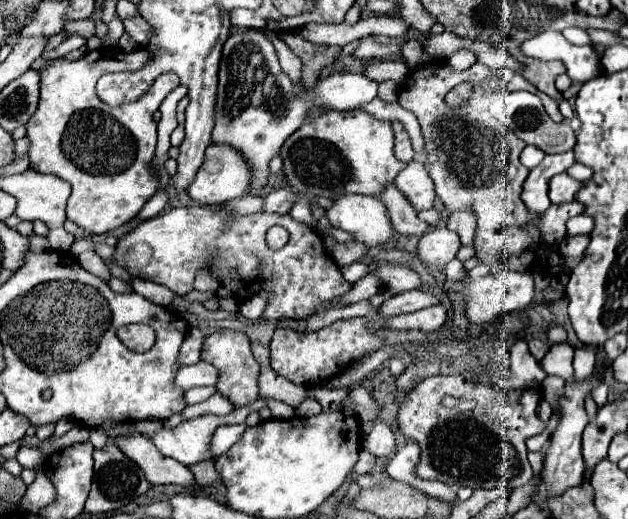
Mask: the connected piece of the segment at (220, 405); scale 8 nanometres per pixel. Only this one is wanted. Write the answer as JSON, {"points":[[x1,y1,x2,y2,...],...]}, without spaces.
{"points":[[213,394,211,398,207,398,205,402,201,404,193,404,193,406,185,406,181,410,181,416,185,420,191,420,191,418,197,418,197,416,205,416,205,414,213,414,213,416,227,416,233,412,233,404,223,398,221,394]]}

